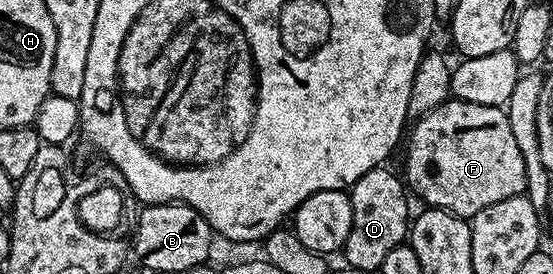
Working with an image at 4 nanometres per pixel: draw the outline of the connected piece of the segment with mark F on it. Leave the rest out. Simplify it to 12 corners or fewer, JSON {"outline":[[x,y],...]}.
{"outline":[[456,99],[412,122],[403,180],[472,219],[525,192],[504,108]]}

